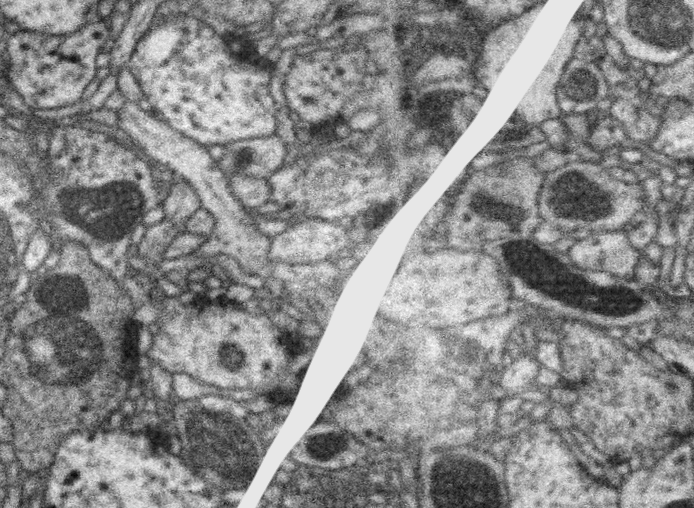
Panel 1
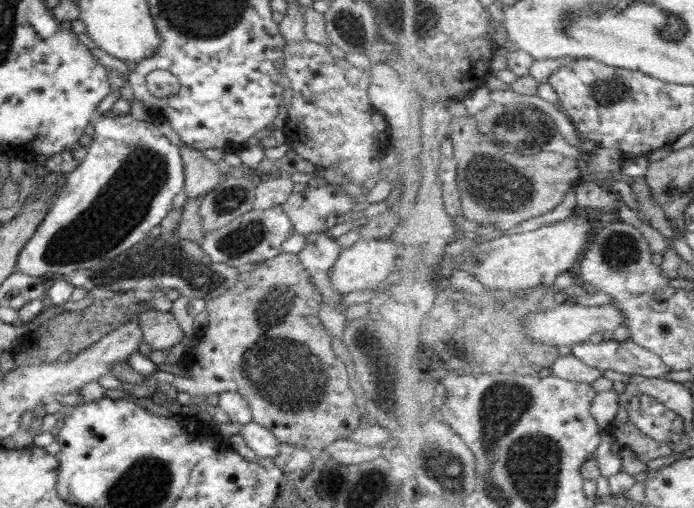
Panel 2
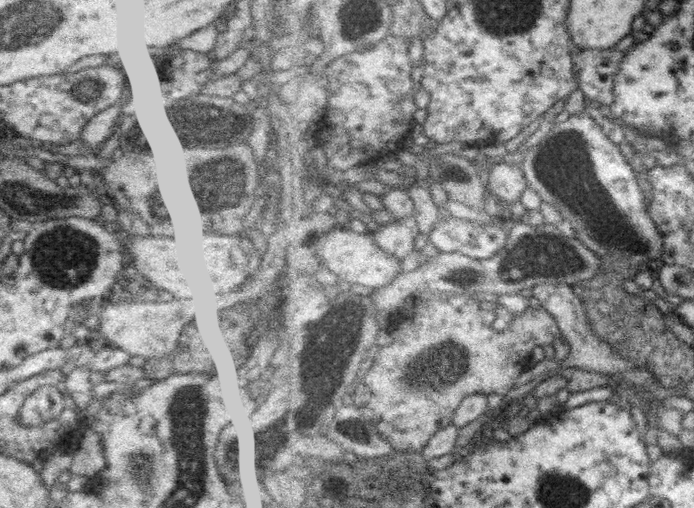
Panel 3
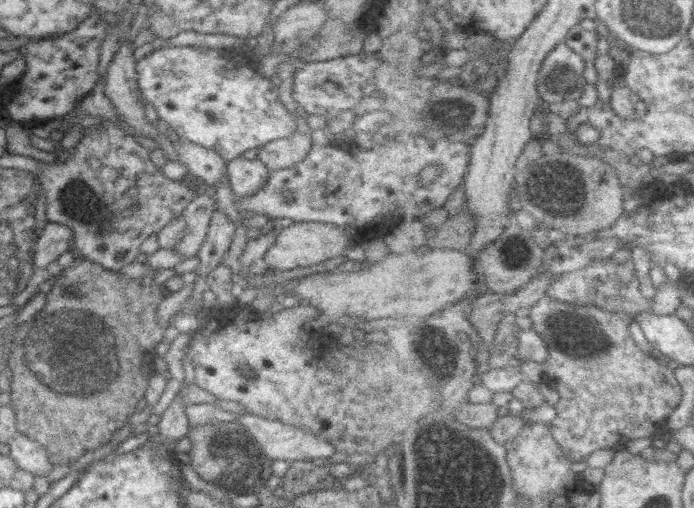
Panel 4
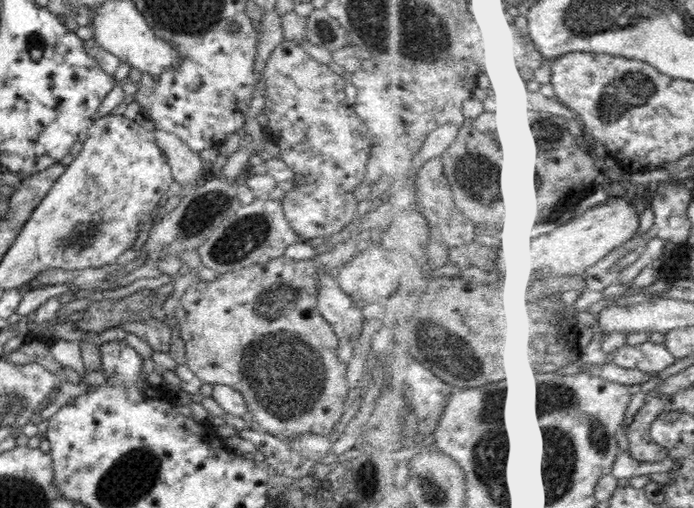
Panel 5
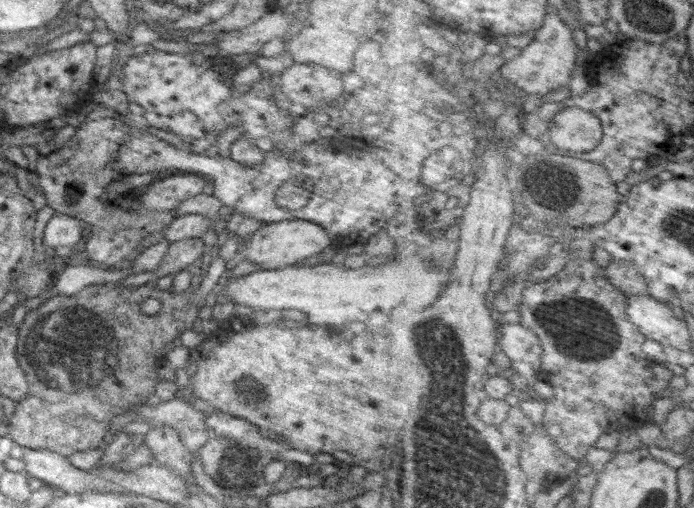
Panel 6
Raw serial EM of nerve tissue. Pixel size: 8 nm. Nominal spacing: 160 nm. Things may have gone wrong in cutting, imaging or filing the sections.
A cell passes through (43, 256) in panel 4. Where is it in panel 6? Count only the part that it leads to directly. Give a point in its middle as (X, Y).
(61, 231)

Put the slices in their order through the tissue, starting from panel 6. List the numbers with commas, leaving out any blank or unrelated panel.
6, 4, 1, 3, 2, 5

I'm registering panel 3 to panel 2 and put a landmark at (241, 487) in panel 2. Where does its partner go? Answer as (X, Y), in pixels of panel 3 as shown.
(462, 485)

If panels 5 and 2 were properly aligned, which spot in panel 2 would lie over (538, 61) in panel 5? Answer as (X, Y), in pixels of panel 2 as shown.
(524, 62)

